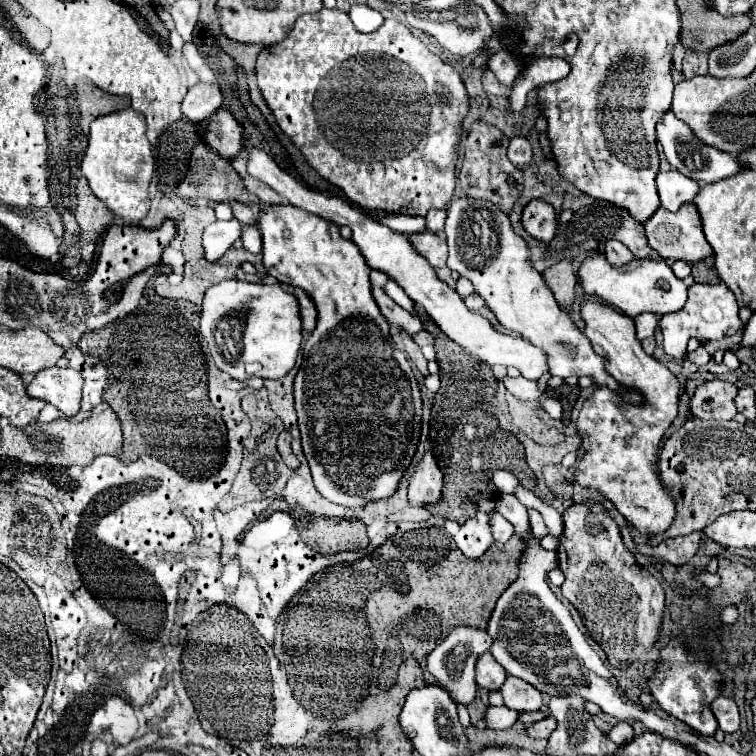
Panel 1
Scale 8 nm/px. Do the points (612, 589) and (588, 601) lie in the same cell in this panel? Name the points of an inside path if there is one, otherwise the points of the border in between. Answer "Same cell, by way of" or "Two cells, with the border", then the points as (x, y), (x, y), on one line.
Same cell, by way of (590, 591)

